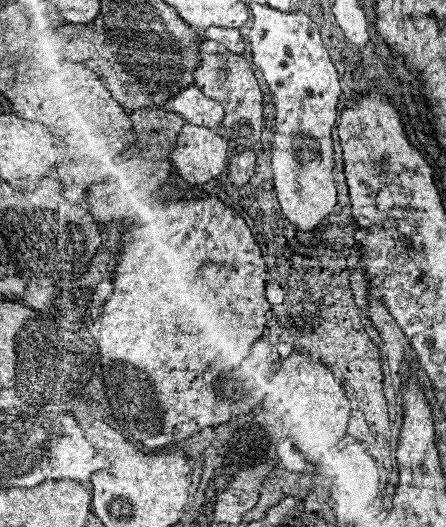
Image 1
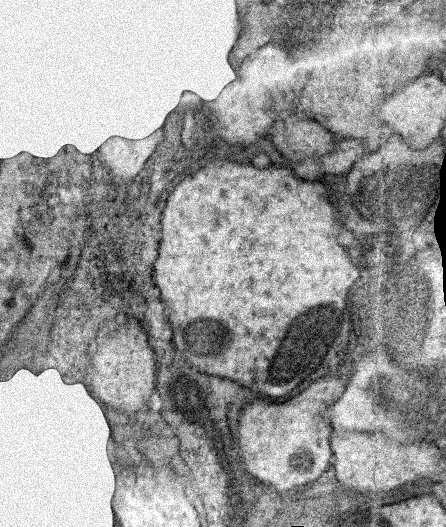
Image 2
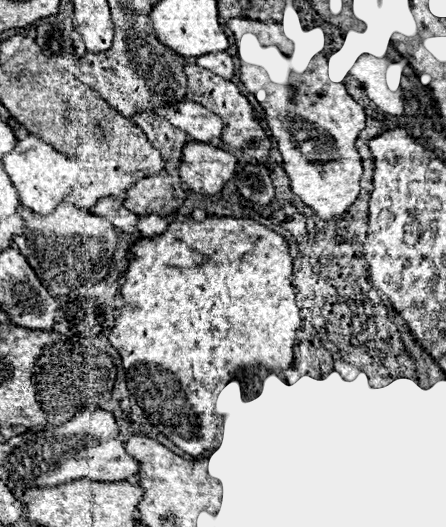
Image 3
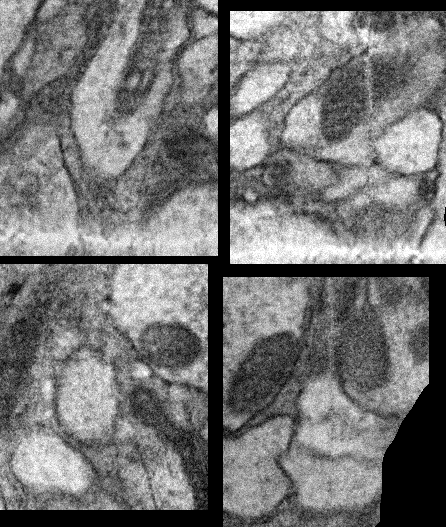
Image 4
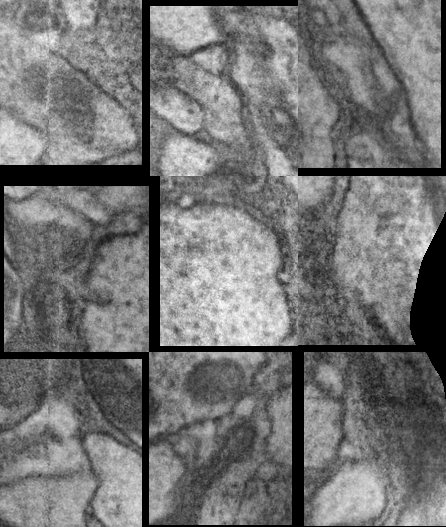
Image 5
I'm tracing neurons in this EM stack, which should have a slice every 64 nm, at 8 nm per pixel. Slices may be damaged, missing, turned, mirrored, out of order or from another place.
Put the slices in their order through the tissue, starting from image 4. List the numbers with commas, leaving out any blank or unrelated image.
4, 5, 3, 2, 1

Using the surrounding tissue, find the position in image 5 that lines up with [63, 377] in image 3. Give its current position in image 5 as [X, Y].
[22, 364]

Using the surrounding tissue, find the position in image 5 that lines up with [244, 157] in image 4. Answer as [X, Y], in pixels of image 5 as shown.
[180, 174]

